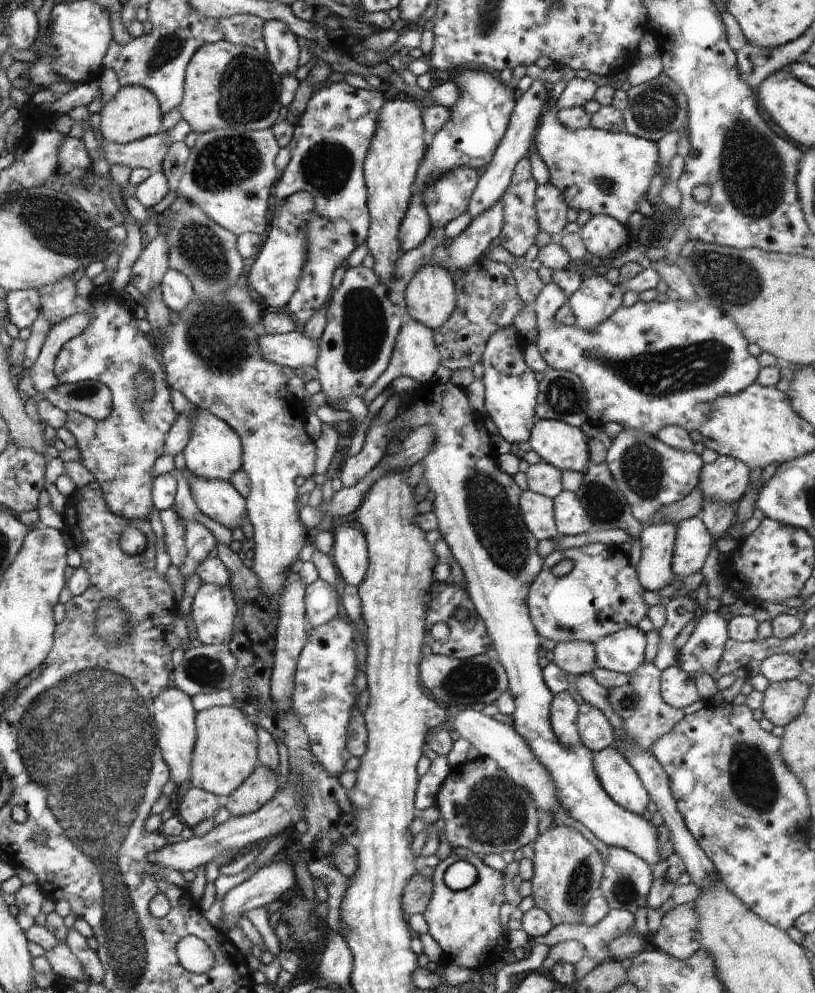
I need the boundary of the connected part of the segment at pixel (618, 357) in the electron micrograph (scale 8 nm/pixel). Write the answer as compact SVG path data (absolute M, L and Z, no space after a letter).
M552 282L542 287L538 298L536 298L536 301L532 305L536 311L536 320L538 323L538 340L536 340L535 344L549 369L569 371L580 378L588 396L586 414L588 414L587 419L592 427L597 425L604 426L604 424L608 422L616 422L620 424L623 429L634 428L634 430L642 430L644 434L657 435L660 428L672 424L673 426L684 428L686 433L692 432L692 430L696 432L698 428L702 428L702 426L710 420L710 416L712 416L712 404L714 404L714 400L716 400L718 396L742 392L744 388L748 388L750 384L756 381L759 371L761 370L757 358L754 358L750 355L750 352L748 352L747 348L749 343L746 338L744 338L742 330L736 326L734 318L732 318L730 314L724 314L720 308L712 306L712 304L710 304L708 300L704 300L704 298L697 297L696 300L692 300L692 302L680 300L657 302L656 300L652 300L651 302L639 301L630 307L621 305L608 320L600 322L600 324L598 324L594 330L590 330L590 332L586 332L586 330L574 326L560 327L553 322L554 318L556 318L556 312L558 312L564 304L567 304L567 300L568 297L566 293L558 284Z

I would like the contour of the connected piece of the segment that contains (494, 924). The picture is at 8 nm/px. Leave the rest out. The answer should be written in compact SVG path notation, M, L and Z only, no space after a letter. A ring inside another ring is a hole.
M453 848L452 854L438 864L434 876L432 876L432 896L430 896L430 902L428 902L428 906L426 906L423 914L428 924L428 933L438 944L446 960L456 961L468 968L480 968L487 963L487 959L490 956L492 958L500 956L500 960L505 959L504 955L509 950L509 945L506 933L503 932L500 924L500 909L506 901L503 880L503 872L492 870L474 852L470 852L466 848ZM458 861L465 861L472 864L476 868L477 876L476 882L470 888L454 891L446 887L443 879L446 870L454 862Z

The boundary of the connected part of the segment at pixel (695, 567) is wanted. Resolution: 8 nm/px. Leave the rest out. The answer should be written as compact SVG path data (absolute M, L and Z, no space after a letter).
M699 517L680 522L676 528L675 550L671 568L675 576L701 572L713 539Z

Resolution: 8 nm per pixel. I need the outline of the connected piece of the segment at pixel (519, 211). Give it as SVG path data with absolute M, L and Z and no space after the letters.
M525 157L518 160L510 184L508 184L506 192L504 192L504 195L501 197L504 224L502 224L502 230L500 230L500 235L497 239L497 243L504 248L504 250L508 250L508 253L513 258L524 257L530 246L536 243L536 235L540 231L538 218L536 218L536 210L534 208L536 188L537 183L531 174L529 158Z

